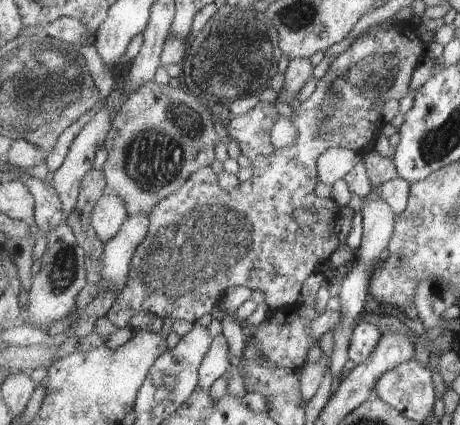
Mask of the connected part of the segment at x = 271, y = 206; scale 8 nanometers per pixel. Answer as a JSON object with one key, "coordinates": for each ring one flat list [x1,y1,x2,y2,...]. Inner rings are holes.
{"coordinates":[[399,21,383,28,377,24,372,32,369,30,359,36,335,59,329,72,318,80,311,96,291,116,300,132,295,146,278,149,272,143,270,132,280,118,274,102,259,101,249,112,230,120,225,129,228,136,238,142,241,153,250,159,252,178,240,182,232,191,226,191,220,186,218,176,213,174,213,168,203,167,192,174,177,192,170,194,153,209,149,216,149,234,134,254,128,281,106,314,110,322,119,328,127,327,136,314,148,312,163,318,187,320,195,325,201,316,213,312,213,308,221,303,229,286,246,286,252,291,263,291,265,302,273,310,291,306,300,300,305,280,317,272,317,266,328,261,342,245,334,231,342,206,332,196,321,198,315,194,320,181,319,157,331,147,345,147,365,154,367,150,373,150,375,142,379,142,379,134,383,134,381,130,385,123,381,110,389,99,405,98,409,94,413,72,425,56,425,43,410,32,415,24],[297,209,315,211,319,215,316,226,301,226,294,217]]}

